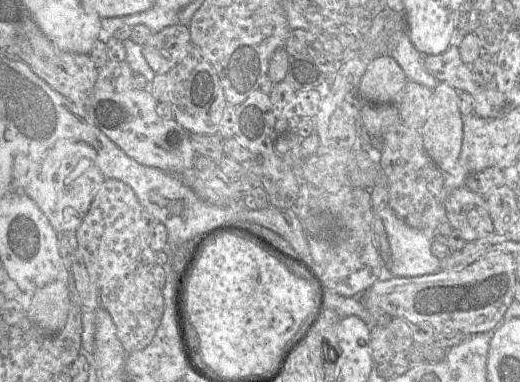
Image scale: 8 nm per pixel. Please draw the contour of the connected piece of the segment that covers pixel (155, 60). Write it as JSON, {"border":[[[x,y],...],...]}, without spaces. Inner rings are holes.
{"border":[[[177,23],[154,33],[141,47],[154,73],[166,74],[183,60],[192,46],[189,26]]]}

